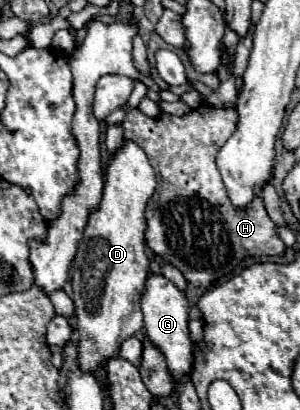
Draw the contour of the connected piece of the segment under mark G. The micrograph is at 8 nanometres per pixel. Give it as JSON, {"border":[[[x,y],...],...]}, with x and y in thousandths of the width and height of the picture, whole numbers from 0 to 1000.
{"border":[[[493,673],[487,707],[473,722],[473,761],[480,761],[480,815],[507,839],[547,863],[553,893],[580,937],[640,907],[640,829],[627,805],[627,732],[613,712],[600,712],[560,678],[547,673]]]}

